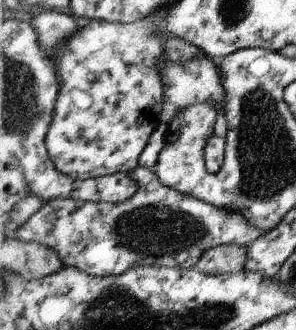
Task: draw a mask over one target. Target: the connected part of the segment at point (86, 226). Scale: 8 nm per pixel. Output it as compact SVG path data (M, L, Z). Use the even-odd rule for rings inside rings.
M138 167L127 172L139 182L139 191L123 203L79 202L76 199L59 198L45 203L44 208L20 228L16 237L25 242L36 242L57 250L66 266L76 267L94 276L123 275L131 268L161 266L195 268L200 259L213 248L224 245L249 246L266 232L252 224L242 213L223 209L218 205L185 195L163 183L156 170Z

